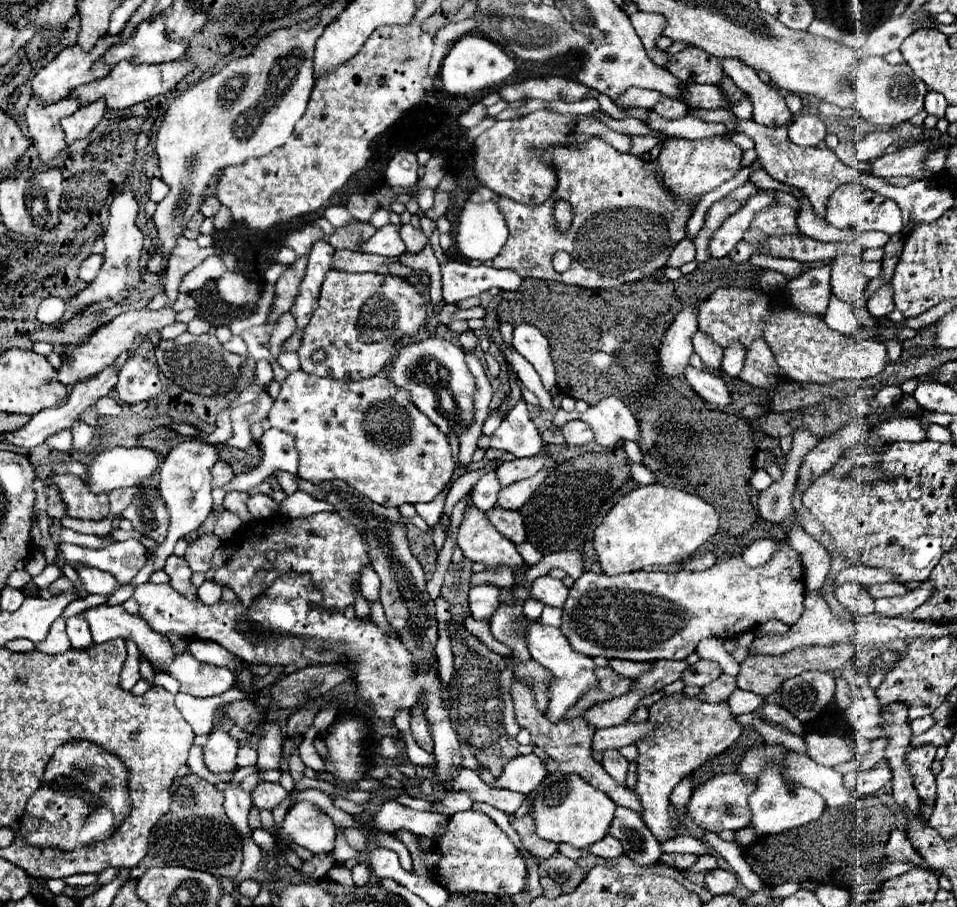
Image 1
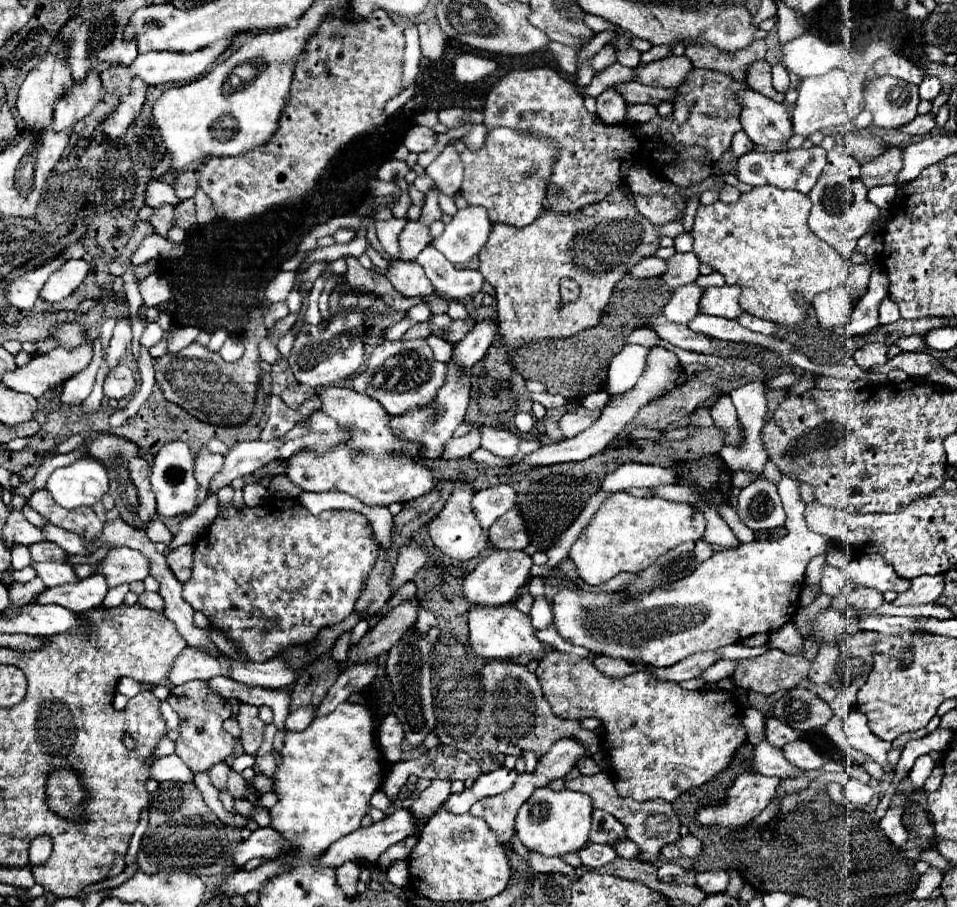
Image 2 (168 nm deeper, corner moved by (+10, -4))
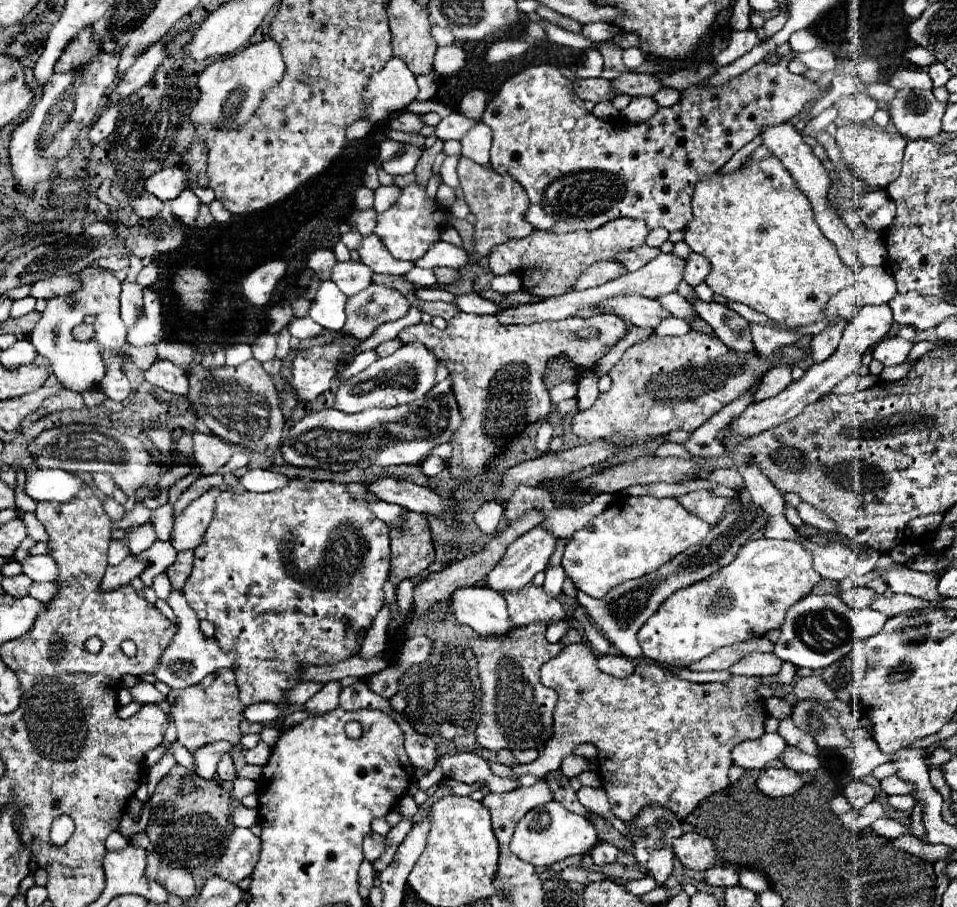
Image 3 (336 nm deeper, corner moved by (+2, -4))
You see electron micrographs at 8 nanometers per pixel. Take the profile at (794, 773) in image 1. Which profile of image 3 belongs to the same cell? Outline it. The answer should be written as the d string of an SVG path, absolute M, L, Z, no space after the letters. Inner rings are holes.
M764 733L760 739L746 739L732 749L732 763L742 769L764 769L768 761L778 759L786 743L778 733Z

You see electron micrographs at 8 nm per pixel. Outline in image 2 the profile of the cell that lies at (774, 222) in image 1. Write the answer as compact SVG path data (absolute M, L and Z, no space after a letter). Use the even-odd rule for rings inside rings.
M772 185L756 187L750 193L742 193L738 203L734 203L734 205L726 205L720 201L716 201L708 207L700 205L694 227L692 227L694 253L698 255L698 259L702 263L710 263L718 273L722 273L726 277L728 285L734 285L734 283L742 285L740 305L746 313L760 317L760 319L774 321L778 325L794 325L794 323L802 321L802 315L804 315L800 311L800 307L792 301L794 291L802 291L802 295L806 295L812 301L816 293L842 285L846 281L846 273L848 273L846 263L838 255L838 251L834 251L834 247L830 247L826 241L818 239L810 231L810 227L806 223L810 207L812 207L812 203L810 203L808 195L804 195L800 191L782 191Z

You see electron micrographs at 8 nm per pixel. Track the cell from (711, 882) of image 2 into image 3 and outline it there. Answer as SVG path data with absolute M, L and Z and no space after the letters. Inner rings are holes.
M720 865L706 871L706 883L716 887L732 887L738 885L738 869L732 865Z

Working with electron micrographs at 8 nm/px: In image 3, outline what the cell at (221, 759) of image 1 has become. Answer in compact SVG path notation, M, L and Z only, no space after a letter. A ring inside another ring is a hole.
M218 669L202 683L186 687L182 691L170 691L166 695L166 701L170 703L170 713L178 727L178 741L188 749L196 751L198 747L204 747L206 743L214 741L230 741L232 745L238 745L242 733L240 733L240 721L244 719L244 705L238 699L238 689L234 683L232 669Z

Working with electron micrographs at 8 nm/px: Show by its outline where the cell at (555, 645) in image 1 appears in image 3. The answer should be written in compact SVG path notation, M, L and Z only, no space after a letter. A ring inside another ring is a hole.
M486 585L462 587L450 595L448 603L456 621L472 627L478 635L502 639L514 629L506 611L506 601Z

